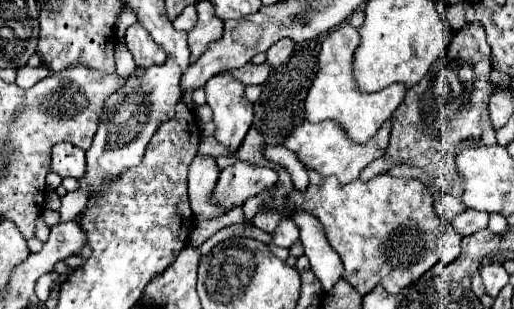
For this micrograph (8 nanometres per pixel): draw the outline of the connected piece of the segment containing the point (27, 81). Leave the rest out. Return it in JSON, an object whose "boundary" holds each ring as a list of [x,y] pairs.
{"boundary":[[[23,66],[17,70],[17,86],[27,90],[31,88],[33,84],[37,84],[39,80],[47,78],[51,74],[51,70],[47,70],[45,66],[37,66],[37,68],[31,68],[31,66]]]}

